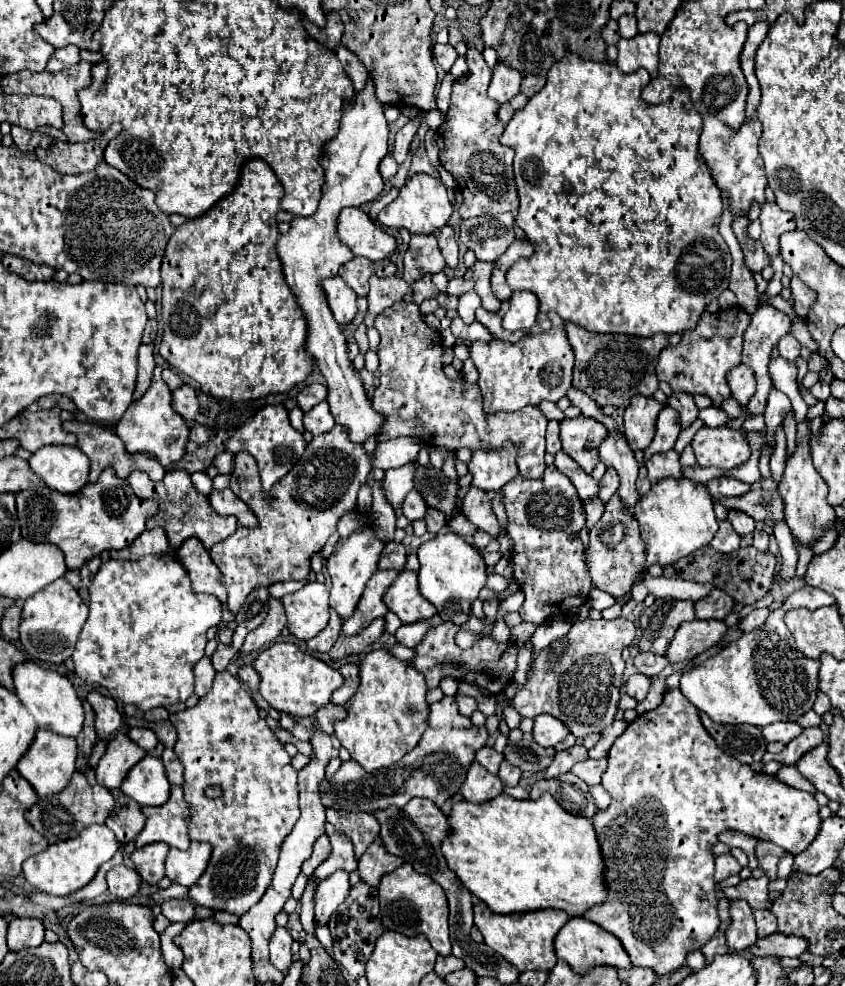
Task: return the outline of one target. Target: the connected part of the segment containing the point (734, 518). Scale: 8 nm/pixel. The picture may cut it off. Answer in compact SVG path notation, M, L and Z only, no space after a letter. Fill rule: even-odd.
M728 512L728 520L732 522L734 530L740 534L740 536L746 536L746 534L752 534L754 528L756 528L756 522L746 516L744 512Z

